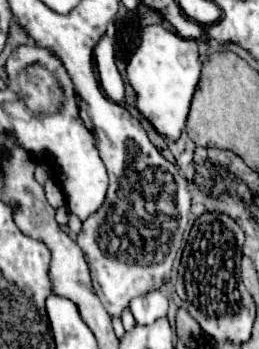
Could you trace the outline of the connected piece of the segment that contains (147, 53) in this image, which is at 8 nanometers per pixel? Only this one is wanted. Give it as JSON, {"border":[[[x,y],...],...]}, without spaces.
{"border":[[[162,24],[142,28],[142,42],[128,62],[128,82],[136,92],[138,112],[154,126],[154,130],[170,140],[178,140],[184,132],[190,100],[200,80],[198,42],[180,38]]]}

